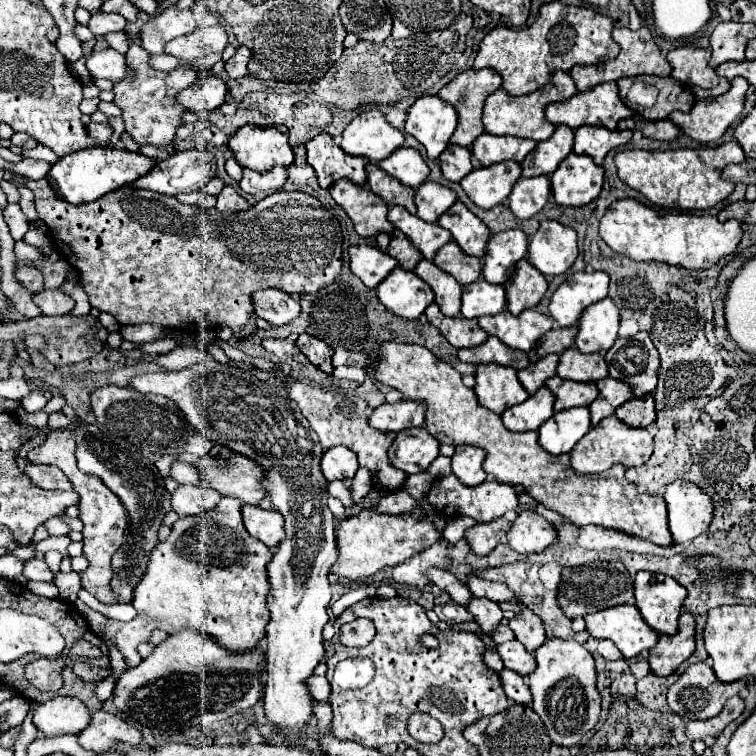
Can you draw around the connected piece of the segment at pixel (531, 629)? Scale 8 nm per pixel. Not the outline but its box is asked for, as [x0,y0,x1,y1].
[508,606,546,654]

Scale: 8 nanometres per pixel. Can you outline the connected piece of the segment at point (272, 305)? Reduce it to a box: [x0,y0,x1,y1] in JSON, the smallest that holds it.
[252,288,302,326]

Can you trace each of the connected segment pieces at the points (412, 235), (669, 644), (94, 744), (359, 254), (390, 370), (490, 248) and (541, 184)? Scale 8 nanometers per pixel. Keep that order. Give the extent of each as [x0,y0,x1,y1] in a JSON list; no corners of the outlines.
[[388,206,452,260],[648,612,696,676],[78,710,142,752],[348,246,398,288],[376,342,672,546],[482,230,528,284],[508,176,552,220]]

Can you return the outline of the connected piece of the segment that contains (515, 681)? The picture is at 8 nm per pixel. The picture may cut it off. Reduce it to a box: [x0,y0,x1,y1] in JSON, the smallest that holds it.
[500,672,532,704]

